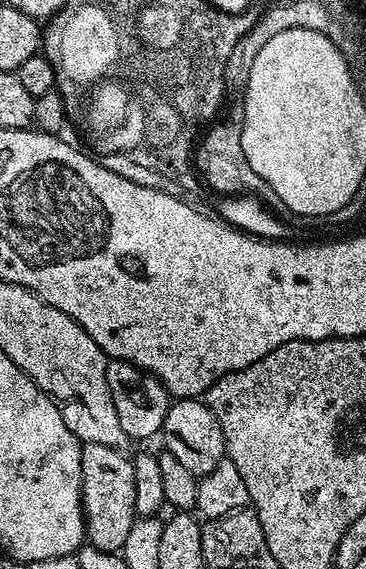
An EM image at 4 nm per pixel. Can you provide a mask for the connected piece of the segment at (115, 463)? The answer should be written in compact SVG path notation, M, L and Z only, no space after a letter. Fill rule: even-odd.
M85 444L82 447L82 513L86 516L86 537L89 545L98 550L121 551L128 532L136 521L134 509L138 506L138 478L127 455L116 448L104 448L104 444Z

